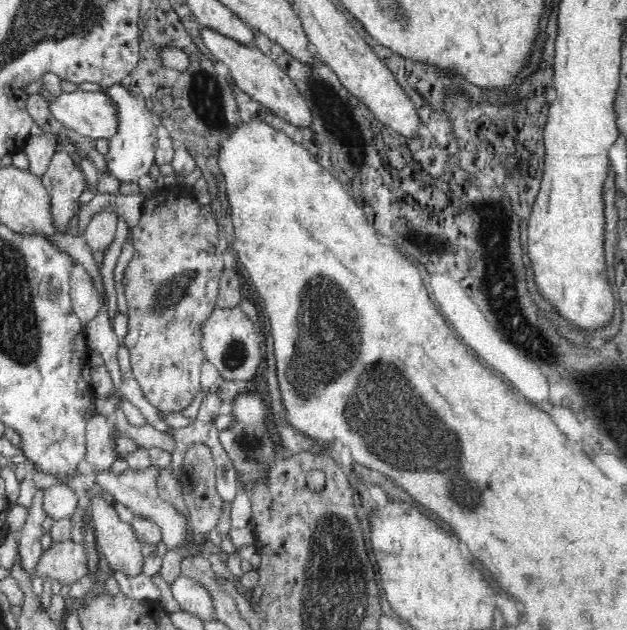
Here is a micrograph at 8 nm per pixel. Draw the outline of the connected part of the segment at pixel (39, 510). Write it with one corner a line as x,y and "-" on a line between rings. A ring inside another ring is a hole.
36,490
28,510
28,519
21,533
17,534
18,554
20,554
23,569
27,571
28,579
36,576
36,565
43,553
41,539
46,532
43,527
46,519
47,514
43,509
43,490

